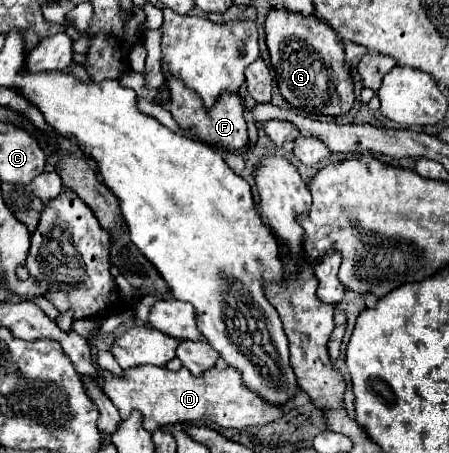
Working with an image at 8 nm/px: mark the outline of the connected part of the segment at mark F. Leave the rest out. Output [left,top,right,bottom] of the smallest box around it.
[169,80,249,152]

